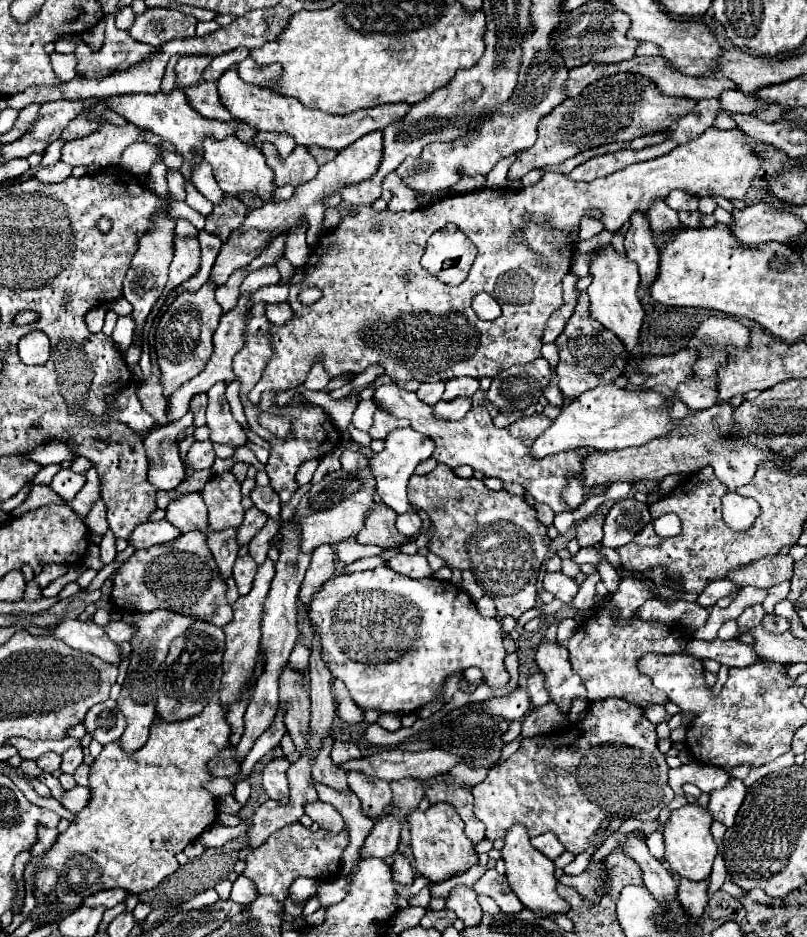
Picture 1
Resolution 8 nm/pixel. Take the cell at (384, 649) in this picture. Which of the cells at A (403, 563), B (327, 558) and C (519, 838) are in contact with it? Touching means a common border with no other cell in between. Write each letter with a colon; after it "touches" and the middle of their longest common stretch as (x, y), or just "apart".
A: touches (405, 574)
B: touches (319, 590)
C: apart

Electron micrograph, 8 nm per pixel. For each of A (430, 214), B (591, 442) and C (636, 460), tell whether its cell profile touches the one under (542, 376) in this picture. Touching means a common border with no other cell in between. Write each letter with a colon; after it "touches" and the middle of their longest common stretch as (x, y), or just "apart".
A: touches (516, 364)
B: apart
C: apart

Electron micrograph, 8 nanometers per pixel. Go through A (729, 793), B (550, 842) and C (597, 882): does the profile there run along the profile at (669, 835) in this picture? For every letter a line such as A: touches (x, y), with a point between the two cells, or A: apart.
A: touches (709, 814)
B: apart
C: apart

